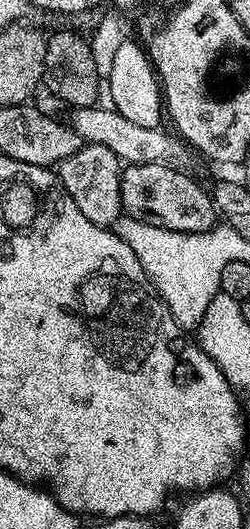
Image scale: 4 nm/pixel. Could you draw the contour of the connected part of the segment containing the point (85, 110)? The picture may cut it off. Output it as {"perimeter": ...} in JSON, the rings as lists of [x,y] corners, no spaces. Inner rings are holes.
{"perimeter":[[[95,104],[90,107],[75,108],[71,111],[72,120],[70,126],[75,133],[87,144],[105,145],[107,149],[113,150],[116,156],[126,164],[156,164],[169,163],[180,166],[185,158],[187,149],[185,145],[175,136],[168,135],[165,129],[135,125],[118,114],[111,106],[101,107]]]}

